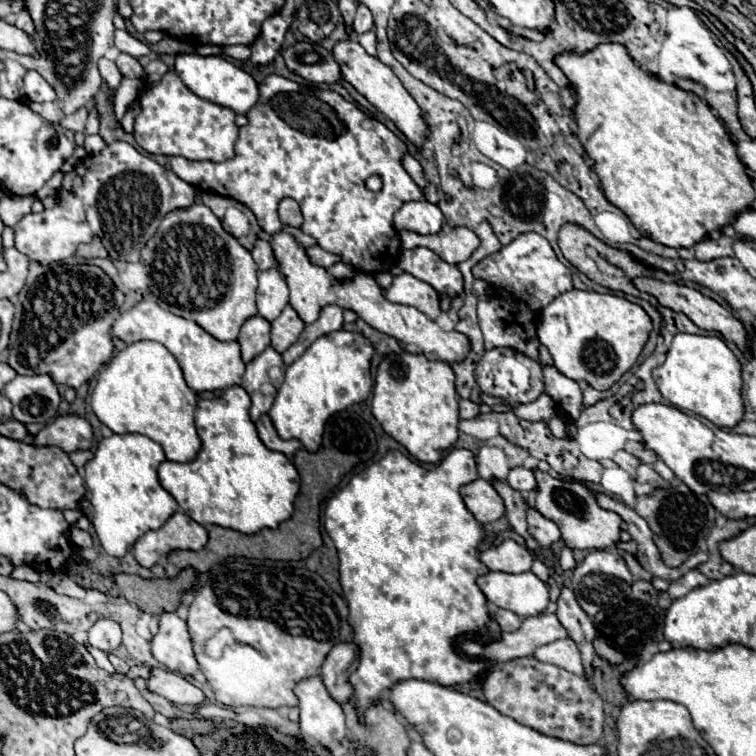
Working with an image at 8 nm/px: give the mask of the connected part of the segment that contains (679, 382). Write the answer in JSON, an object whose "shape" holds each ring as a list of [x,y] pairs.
{"shape":[[[677,334],[669,346],[665,364],[653,370],[653,380],[673,406],[699,414],[719,428],[733,428],[745,414],[741,396],[741,364],[719,336]]]}

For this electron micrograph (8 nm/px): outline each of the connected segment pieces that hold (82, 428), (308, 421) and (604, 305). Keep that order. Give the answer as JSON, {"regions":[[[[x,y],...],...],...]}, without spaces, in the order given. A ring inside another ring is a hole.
{"regions":[[[[73,414],[59,416],[55,422],[47,424],[35,436],[35,444],[39,444],[39,446],[59,446],[65,452],[89,448],[91,440],[93,440],[91,424],[85,418],[79,418],[79,416],[73,416]]],[[[337,330],[317,338],[301,358],[287,366],[285,382],[281,384],[269,410],[279,436],[283,440],[297,438],[309,452],[317,452],[327,418],[369,396],[373,386],[371,356],[373,346],[361,334]]],[[[573,288],[543,308],[537,336],[551,352],[559,372],[577,382],[585,380],[595,390],[609,390],[637,362],[651,328],[651,318],[639,304],[613,294]]]]}

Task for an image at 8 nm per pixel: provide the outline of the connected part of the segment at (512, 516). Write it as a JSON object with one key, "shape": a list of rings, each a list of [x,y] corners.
{"shape":[[[497,482],[497,484],[495,484],[495,490],[499,492],[499,496],[501,496],[503,502],[505,502],[505,510],[507,510],[505,516],[509,518],[513,530],[525,538],[527,548],[531,550],[531,554],[537,554],[539,544],[535,544],[535,540],[531,540],[531,536],[529,536],[529,532],[527,532],[527,522],[525,522],[527,504],[525,504],[523,496],[521,496],[517,490],[513,490],[507,482]]]}

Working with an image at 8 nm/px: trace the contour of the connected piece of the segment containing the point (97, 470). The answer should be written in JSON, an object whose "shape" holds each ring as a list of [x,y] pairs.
{"shape":[[[111,434],[99,442],[93,460],[85,464],[85,484],[93,506],[93,528],[107,554],[125,556],[143,532],[159,528],[171,512],[179,510],[177,500],[159,484],[157,468],[163,460],[163,448],[151,438],[143,434]]]}

